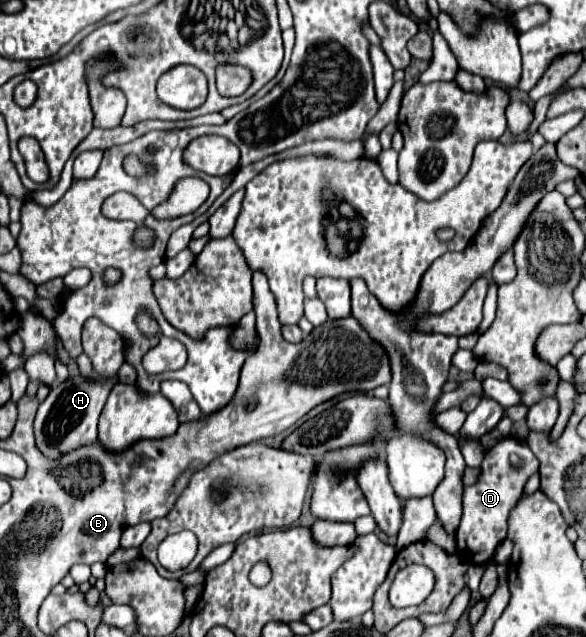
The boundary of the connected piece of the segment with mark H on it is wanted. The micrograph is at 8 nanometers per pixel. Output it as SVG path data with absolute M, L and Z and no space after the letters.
M74 375L52 387L50 395L42 401L34 421L36 445L40 447L40 451L50 459L58 459L62 453L94 443L98 439L98 417L102 413L102 407L106 403L112 385L116 383L118 383L118 375L112 377Z

